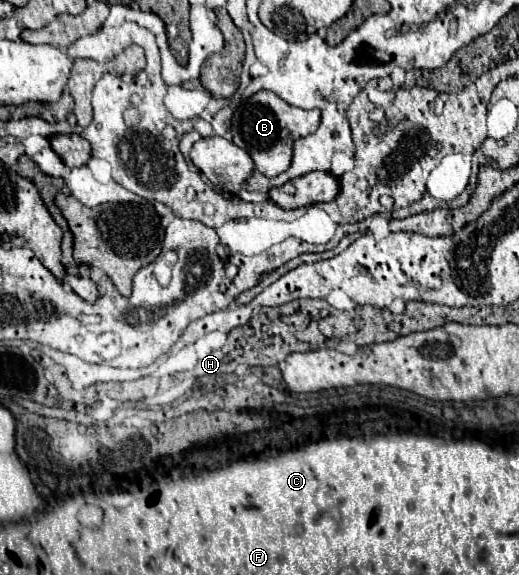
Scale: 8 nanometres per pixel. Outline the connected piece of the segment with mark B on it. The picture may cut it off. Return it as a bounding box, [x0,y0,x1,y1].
[230,90,320,176]

